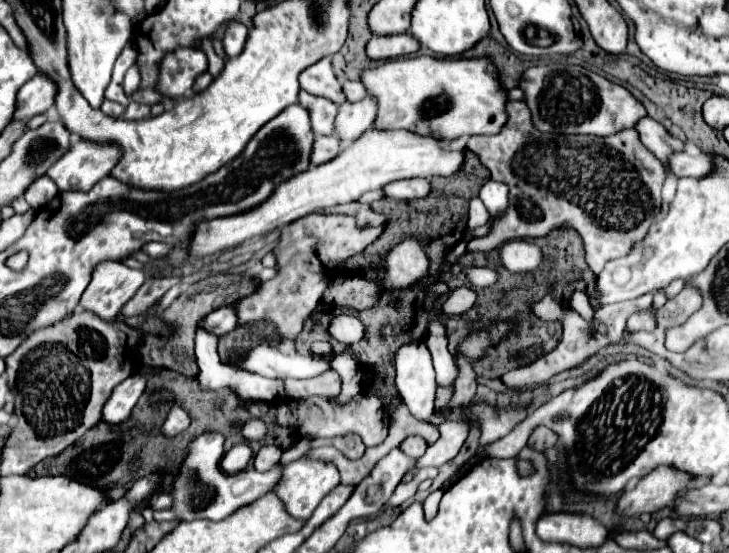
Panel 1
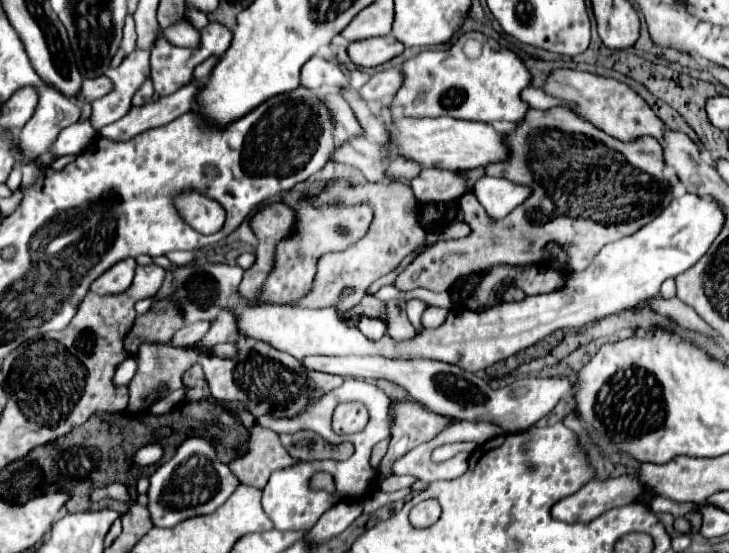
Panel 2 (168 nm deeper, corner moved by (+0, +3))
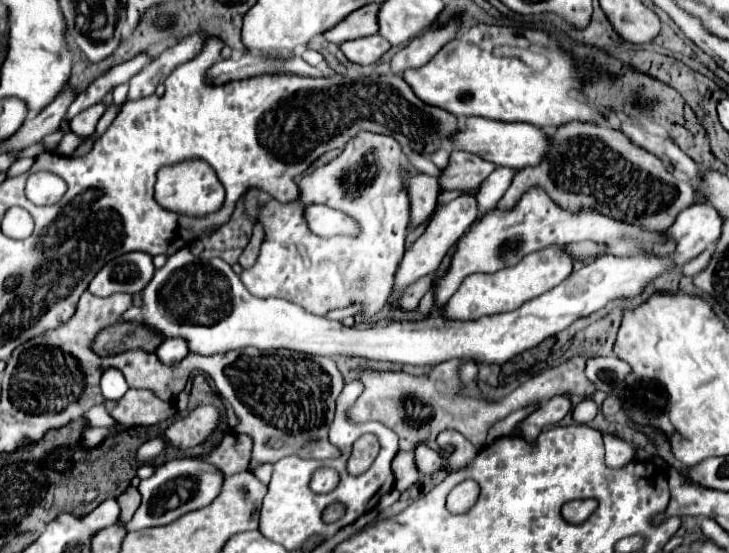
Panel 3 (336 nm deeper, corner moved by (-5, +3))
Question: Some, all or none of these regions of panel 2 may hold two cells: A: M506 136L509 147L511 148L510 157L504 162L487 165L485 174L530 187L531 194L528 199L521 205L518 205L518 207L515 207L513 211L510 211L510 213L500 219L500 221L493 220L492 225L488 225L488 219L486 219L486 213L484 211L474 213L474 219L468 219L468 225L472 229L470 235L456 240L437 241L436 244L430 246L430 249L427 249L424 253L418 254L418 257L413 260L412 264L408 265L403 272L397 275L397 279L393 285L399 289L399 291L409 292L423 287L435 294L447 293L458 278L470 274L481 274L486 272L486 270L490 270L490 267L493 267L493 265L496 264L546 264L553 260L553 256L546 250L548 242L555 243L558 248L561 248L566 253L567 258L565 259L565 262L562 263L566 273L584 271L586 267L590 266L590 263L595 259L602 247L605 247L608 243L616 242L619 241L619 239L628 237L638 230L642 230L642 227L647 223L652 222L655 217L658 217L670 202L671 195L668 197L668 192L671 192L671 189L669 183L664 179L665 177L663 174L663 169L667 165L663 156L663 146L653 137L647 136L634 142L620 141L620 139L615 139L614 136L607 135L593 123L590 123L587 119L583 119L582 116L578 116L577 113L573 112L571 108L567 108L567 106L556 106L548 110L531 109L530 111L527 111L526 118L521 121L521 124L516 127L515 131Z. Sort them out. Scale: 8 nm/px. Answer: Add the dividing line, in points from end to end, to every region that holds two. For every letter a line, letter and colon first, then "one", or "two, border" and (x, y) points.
A: one

